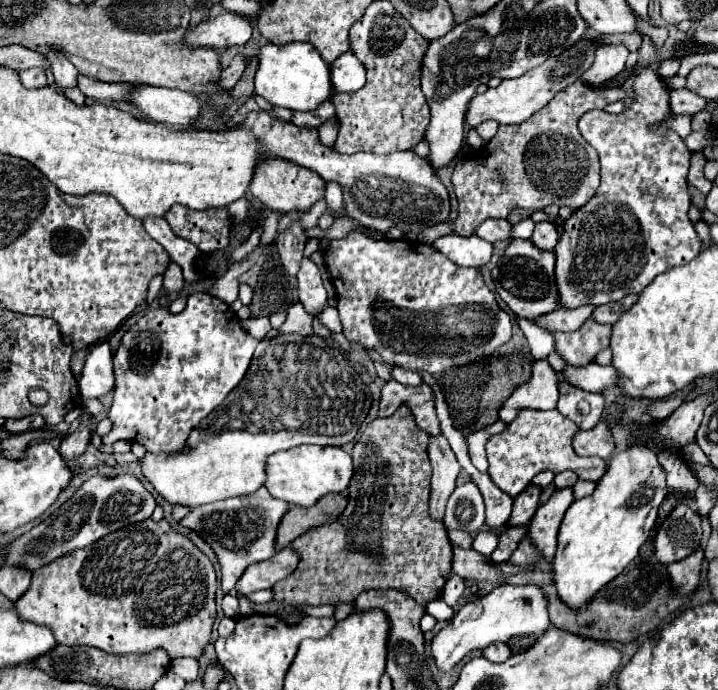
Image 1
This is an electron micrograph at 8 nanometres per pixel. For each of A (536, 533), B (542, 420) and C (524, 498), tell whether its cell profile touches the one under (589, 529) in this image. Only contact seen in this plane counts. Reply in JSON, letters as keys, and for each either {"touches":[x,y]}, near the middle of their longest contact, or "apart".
{"A":{"touches":[558,531]},"B":{"touches":[604,473]},"C":"apart"}

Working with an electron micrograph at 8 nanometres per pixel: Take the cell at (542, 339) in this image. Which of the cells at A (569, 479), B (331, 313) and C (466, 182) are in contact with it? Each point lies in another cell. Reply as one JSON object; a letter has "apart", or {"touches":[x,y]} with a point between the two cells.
{"A":"apart","B":"apart","C":"apart"}

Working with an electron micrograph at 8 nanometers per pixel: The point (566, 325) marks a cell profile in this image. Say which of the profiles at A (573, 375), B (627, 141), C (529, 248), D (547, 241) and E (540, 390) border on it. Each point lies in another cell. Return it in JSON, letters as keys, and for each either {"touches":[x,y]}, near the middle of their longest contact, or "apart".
{"A":"apart","B":{"touches":[578,306]},"C":{"touches":[544,313]},"D":"apart","E":"apart"}

